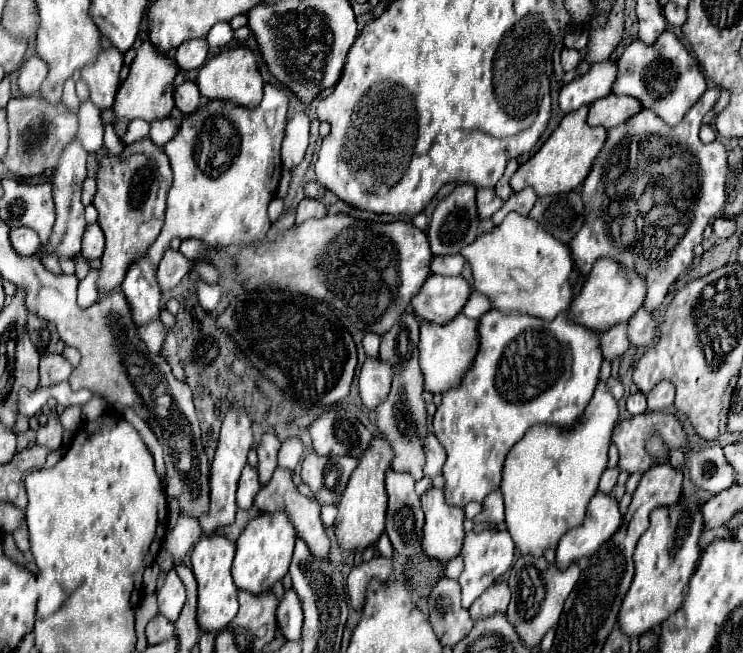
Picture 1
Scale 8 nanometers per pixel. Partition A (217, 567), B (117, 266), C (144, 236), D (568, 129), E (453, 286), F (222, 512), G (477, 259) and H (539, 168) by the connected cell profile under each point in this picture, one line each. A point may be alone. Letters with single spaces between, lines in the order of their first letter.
A
B C
D H
E
F
G

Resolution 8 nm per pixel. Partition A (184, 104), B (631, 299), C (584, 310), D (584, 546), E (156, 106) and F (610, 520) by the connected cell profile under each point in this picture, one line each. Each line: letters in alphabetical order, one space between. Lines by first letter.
A
B C
D F
E

